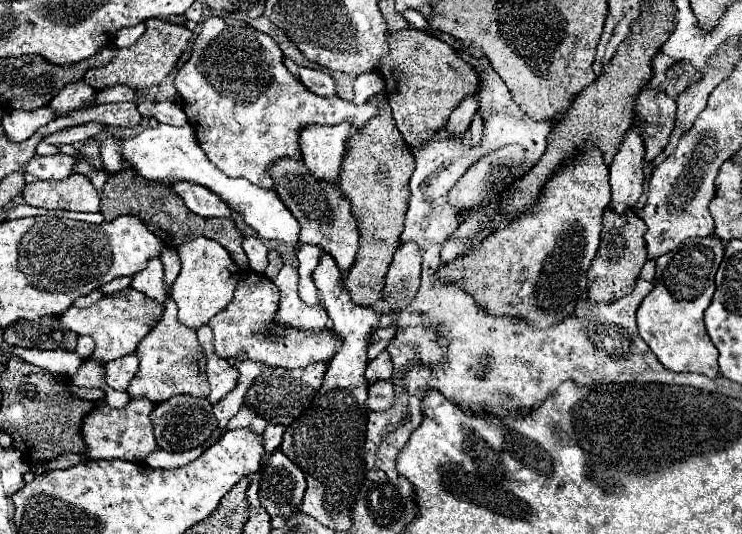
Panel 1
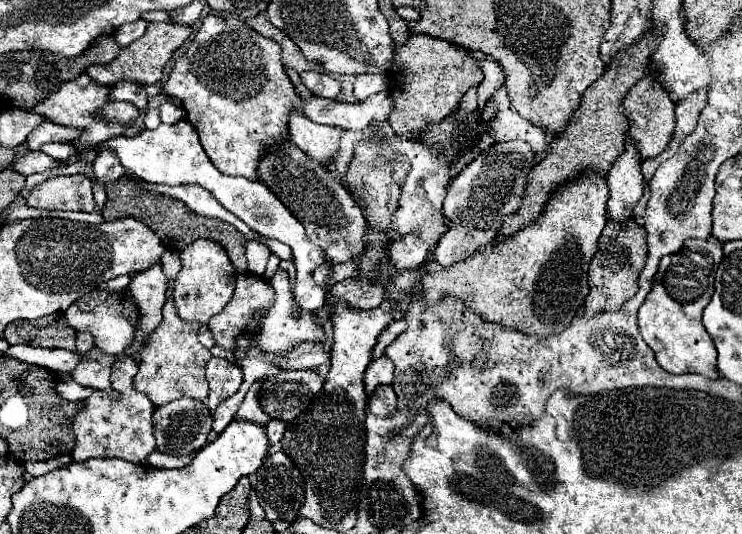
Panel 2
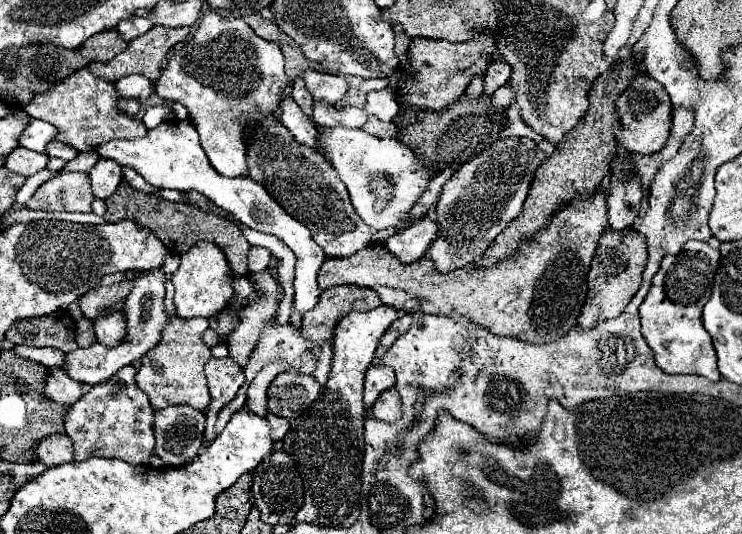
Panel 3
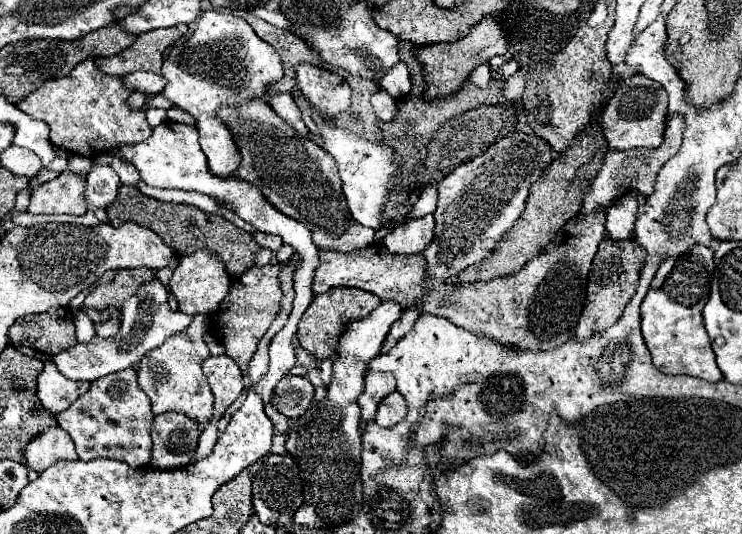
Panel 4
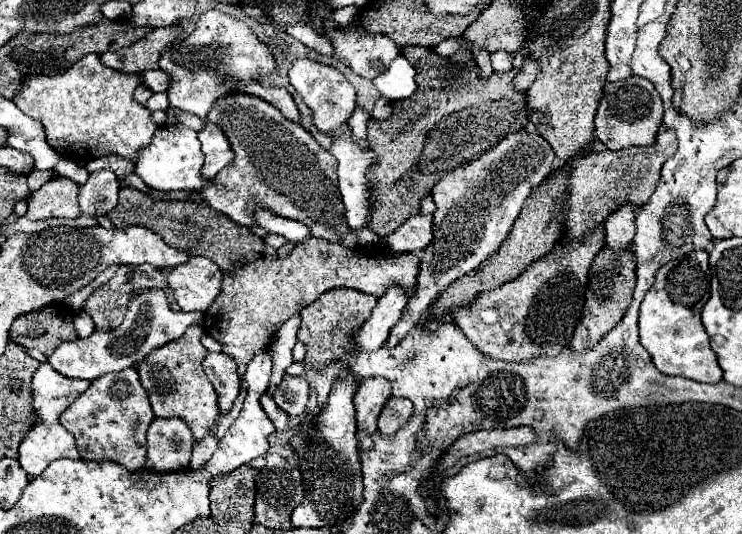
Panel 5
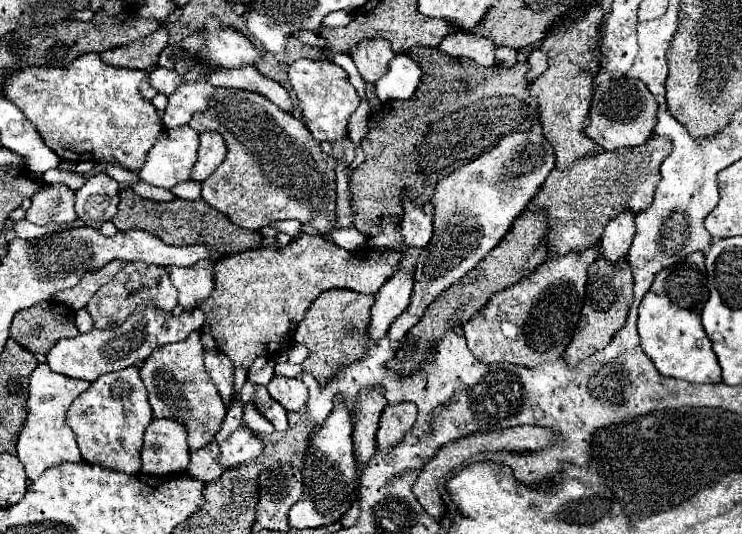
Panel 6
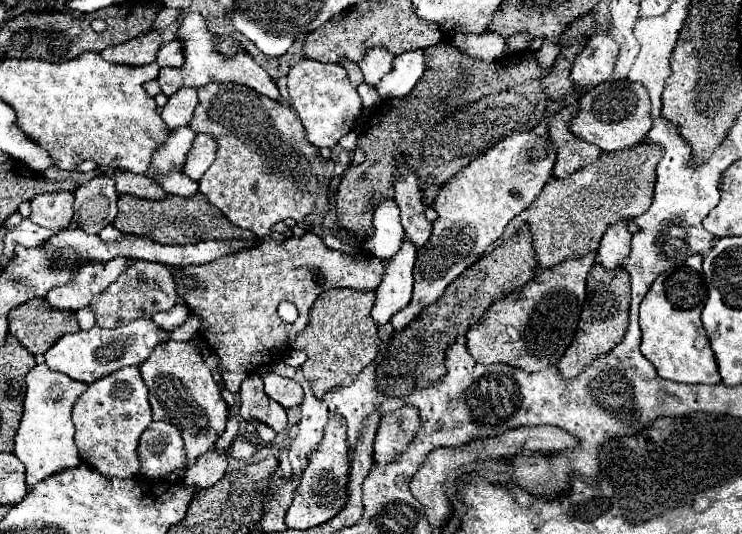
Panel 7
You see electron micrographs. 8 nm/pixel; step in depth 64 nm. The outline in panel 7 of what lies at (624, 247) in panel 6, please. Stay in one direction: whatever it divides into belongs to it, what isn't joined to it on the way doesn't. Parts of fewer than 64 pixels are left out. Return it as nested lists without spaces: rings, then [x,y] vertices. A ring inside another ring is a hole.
[[[616,222],[606,230],[600,248],[598,248],[598,262],[606,268],[612,270],[616,266],[624,264],[624,258],[630,254],[630,230],[628,222]]]

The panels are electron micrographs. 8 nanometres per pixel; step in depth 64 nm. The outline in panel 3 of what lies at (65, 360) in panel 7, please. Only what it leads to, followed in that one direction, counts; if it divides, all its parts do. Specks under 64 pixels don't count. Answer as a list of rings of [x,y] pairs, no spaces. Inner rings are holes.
[[[160,268],[144,272],[134,280],[134,290],[126,298],[124,310],[126,310],[126,336],[120,346],[106,348],[96,342],[88,348],[76,348],[74,352],[68,352],[64,356],[62,370],[72,380],[78,380],[82,384],[106,382],[122,366],[134,364],[136,360],[140,360],[146,354],[146,350],[152,350],[162,340],[162,330],[170,322],[170,316],[164,310],[164,272]]]

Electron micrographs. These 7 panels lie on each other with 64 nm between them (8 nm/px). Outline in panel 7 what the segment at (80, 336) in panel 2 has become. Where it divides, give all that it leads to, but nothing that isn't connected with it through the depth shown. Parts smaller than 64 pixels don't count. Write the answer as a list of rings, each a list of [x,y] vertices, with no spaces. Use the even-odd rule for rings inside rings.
[[[86,306],[86,308],[78,310],[78,312],[76,312],[76,318],[78,318],[78,324],[80,324],[80,328],[82,328],[82,330],[90,330],[90,328],[96,324],[94,314],[92,314],[92,308],[90,308],[90,306]]]

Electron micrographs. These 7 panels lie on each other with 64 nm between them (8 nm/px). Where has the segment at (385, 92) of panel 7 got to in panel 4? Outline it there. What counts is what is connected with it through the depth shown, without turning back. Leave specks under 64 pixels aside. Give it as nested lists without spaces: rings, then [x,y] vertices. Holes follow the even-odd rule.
[[[400,60],[398,64],[394,64],[394,66],[390,68],[388,74],[384,74],[380,80],[376,80],[376,84],[378,84],[382,90],[386,90],[392,98],[402,98],[402,96],[406,96],[406,94],[412,90],[408,66]]]

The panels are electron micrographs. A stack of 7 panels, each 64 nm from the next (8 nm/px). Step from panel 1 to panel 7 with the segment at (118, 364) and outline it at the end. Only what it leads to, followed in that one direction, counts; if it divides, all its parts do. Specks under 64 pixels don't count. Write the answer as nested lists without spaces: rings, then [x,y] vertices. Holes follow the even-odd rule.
[[[128,366],[90,384],[76,400],[72,420],[76,426],[76,446],[84,464],[92,466],[104,478],[134,478],[140,468],[136,456],[138,438],[152,422],[148,388],[140,376],[140,368]]]

